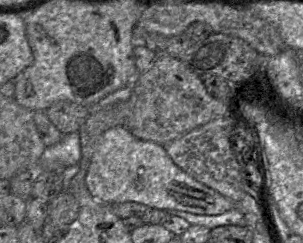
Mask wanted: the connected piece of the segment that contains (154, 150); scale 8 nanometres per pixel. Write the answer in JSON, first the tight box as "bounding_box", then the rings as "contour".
{"bounding_box":[85,126,237,215],"contour":[[[124,126],[104,132],[87,167],[85,184],[90,195],[104,204],[136,202],[149,208],[199,215],[219,215],[237,207],[237,203],[179,168],[163,145],[138,139]]]}

